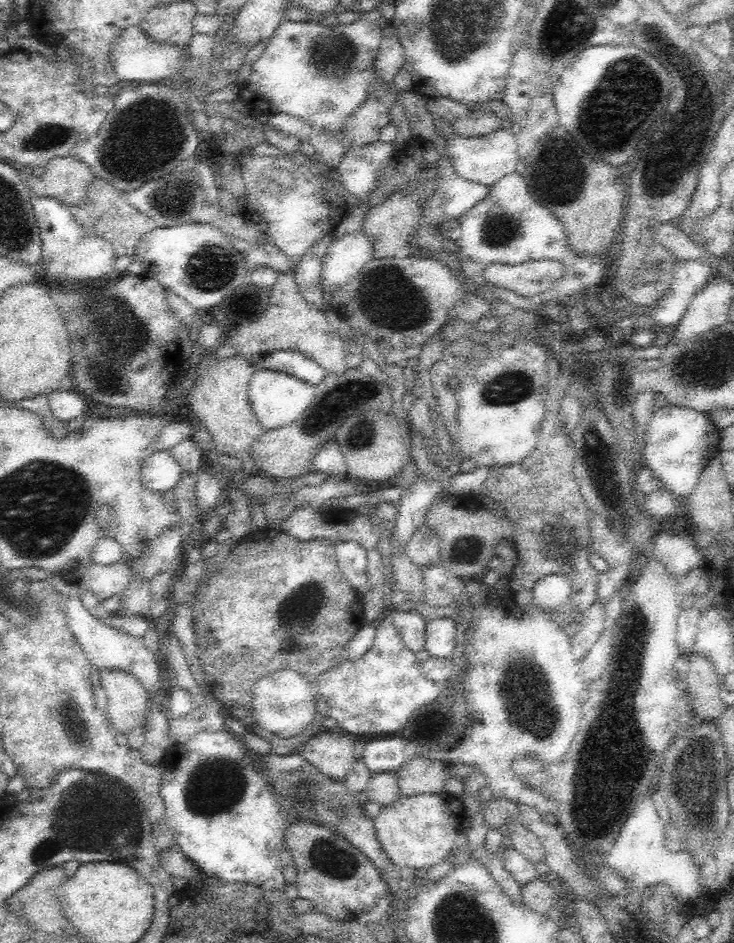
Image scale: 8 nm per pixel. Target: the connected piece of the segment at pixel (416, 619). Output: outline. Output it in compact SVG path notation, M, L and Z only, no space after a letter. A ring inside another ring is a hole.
M416 607L408 611L399 611L393 608L389 611L389 615L394 626L398 629L404 648L414 653L422 651L425 643L427 621L416 610Z

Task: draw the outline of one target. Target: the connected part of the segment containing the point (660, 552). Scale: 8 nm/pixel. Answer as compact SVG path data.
M656 533L649 552L674 574L684 574L692 568L702 566L704 562L700 544L696 544L694 538L682 534Z

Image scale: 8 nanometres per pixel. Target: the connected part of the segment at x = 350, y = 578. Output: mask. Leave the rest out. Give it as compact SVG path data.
M336 541L335 557L344 578L360 592L368 587L366 549L357 542Z

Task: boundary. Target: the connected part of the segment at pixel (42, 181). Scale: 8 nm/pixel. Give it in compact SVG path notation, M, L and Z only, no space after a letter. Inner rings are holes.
M72 155L50 159L44 166L44 174L30 179L36 197L46 197L68 207L84 203L92 174L87 164Z

